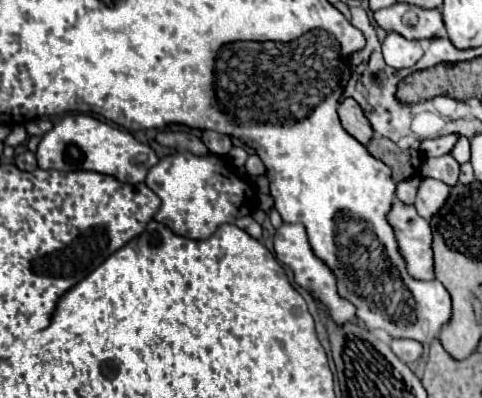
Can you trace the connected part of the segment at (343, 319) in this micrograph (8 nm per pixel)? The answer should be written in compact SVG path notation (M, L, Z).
M282 223L278 229L276 229L276 235L274 235L274 253L276 253L276 259L282 261L284 265L288 265L294 273L294 281L310 291L318 303L324 307L324 311L328 313L328 317L334 321L334 325L342 327L346 323L358 323L358 315L356 315L356 307L344 299L340 293L338 293L338 285L336 285L336 275L334 271L314 255L310 243L308 243L308 237L306 237L306 229L300 225L300 223Z

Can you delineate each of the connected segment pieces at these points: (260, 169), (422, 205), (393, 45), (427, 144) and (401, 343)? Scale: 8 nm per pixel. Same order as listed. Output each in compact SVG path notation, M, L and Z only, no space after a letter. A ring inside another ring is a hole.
M250 155L244 167L246 167L246 171L248 171L252 177L260 177L260 175L266 173L266 167L262 165L262 161L260 161L258 155Z
M422 179L416 195L416 209L424 219L430 219L450 197L450 187L438 179Z
M390 31L386 35L386 39L382 41L382 53L384 53L384 59L390 67L404 69L404 67L416 65L416 61L422 57L424 51L422 51L420 41L406 39L400 33Z
M450 133L450 135L444 135L444 137L436 137L436 139L426 139L426 141L422 141L420 149L426 155L432 155L432 157L448 155L454 149L454 145L458 143L458 139L460 139L458 133Z
M392 339L390 347L396 353L396 357L402 359L404 363L418 361L422 355L422 343L414 341L414 339Z

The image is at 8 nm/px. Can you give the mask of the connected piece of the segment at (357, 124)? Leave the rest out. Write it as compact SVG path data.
M346 99L338 107L338 115L340 115L342 127L362 145L368 145L368 141L374 137L374 129L366 119L366 115L362 113L360 105L354 99Z

